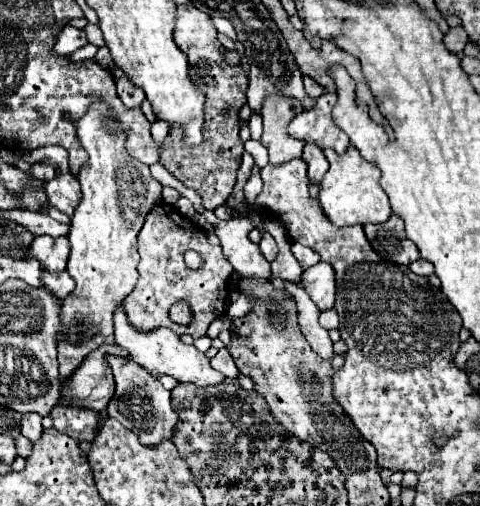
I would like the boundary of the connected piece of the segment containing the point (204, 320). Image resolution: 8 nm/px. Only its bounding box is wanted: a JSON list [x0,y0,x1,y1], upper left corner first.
[124,203,234,335]

